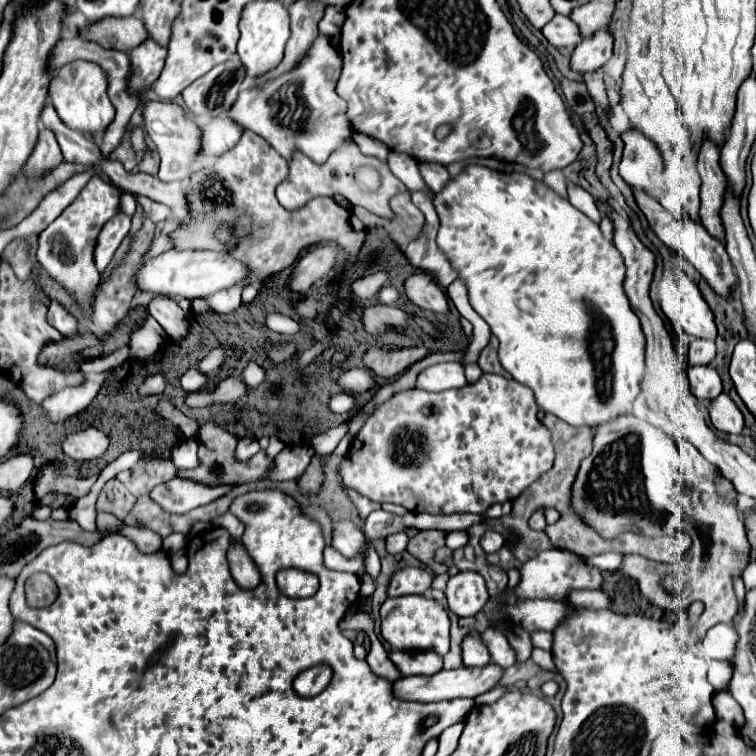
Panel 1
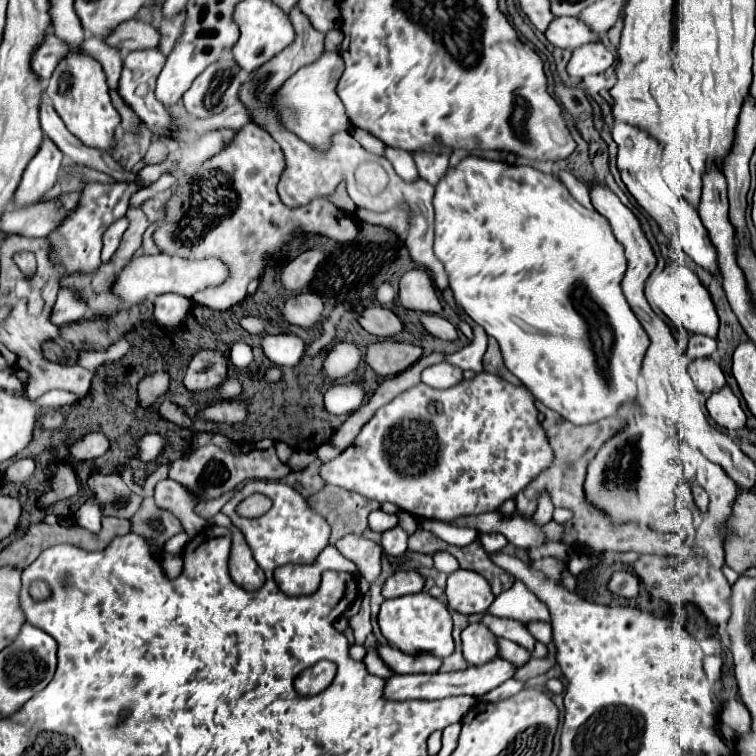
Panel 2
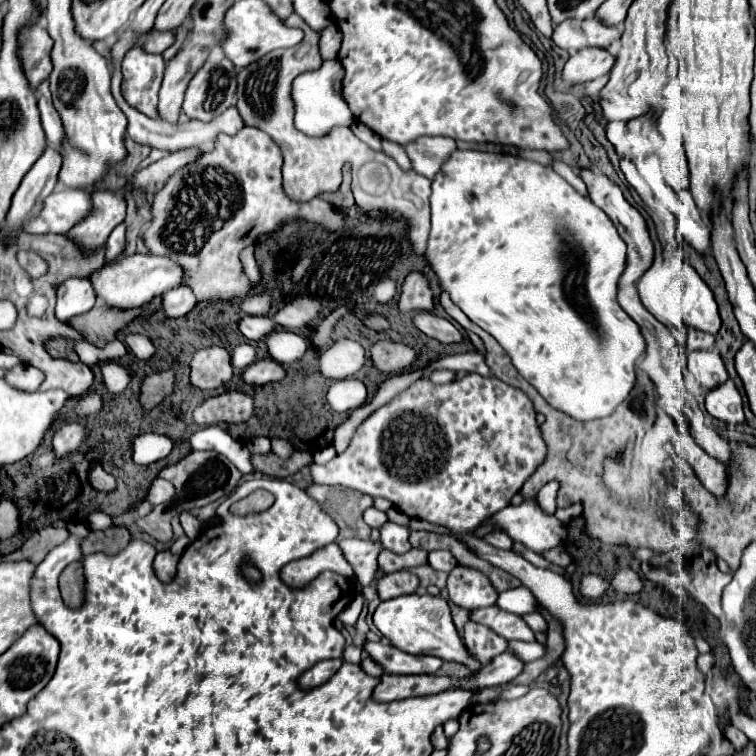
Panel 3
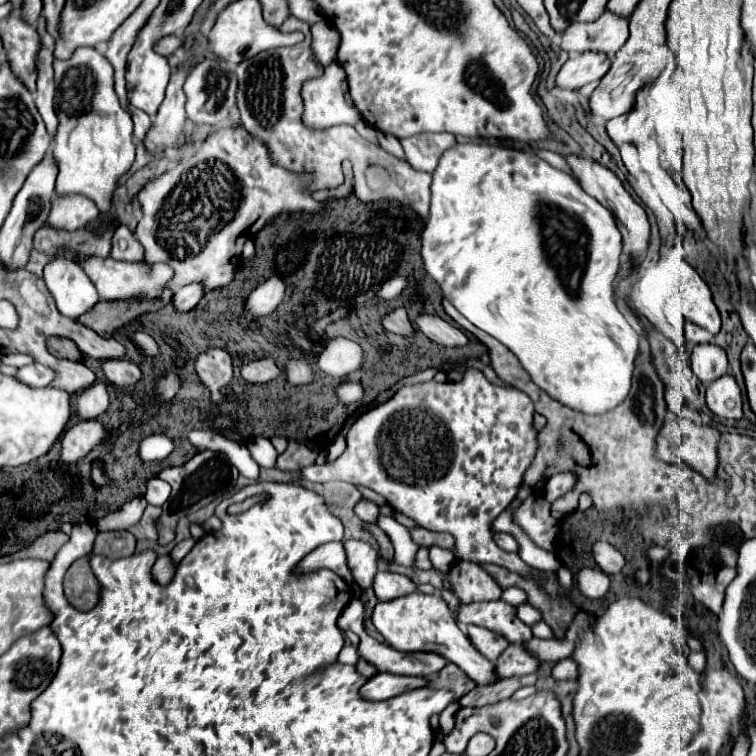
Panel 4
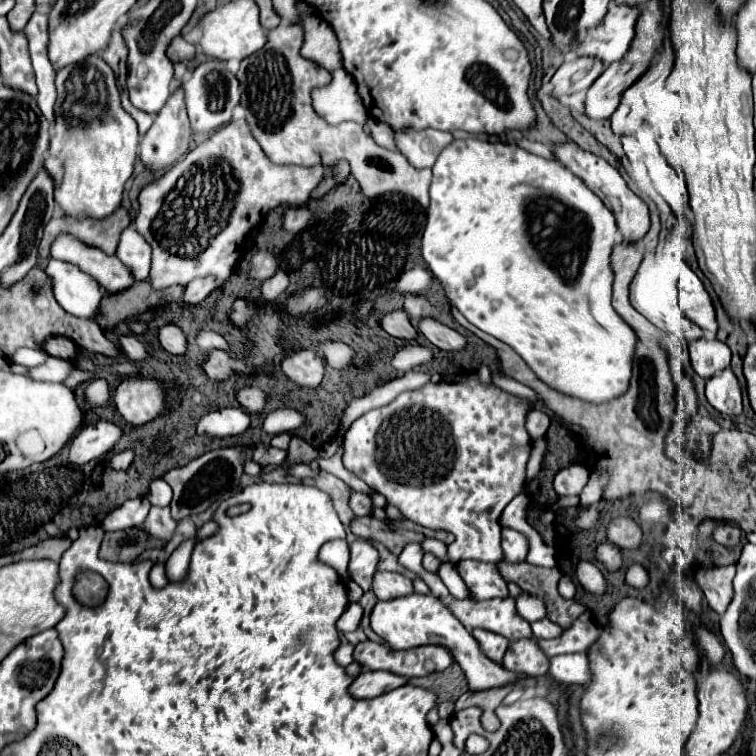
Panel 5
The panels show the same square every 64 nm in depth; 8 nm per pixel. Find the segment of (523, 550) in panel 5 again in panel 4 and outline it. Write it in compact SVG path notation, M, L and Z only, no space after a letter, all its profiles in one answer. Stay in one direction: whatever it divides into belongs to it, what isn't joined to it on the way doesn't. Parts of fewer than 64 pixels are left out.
M500 532L500 534L494 536L494 540L496 540L496 544L498 544L502 550L506 550L506 552L516 552L516 554L518 554L518 542L516 542L516 538L514 538L512 534Z

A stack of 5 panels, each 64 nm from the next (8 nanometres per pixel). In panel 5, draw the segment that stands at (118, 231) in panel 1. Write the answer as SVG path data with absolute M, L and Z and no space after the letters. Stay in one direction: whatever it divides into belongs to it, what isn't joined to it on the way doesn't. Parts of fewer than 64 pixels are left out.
M126 228L120 236L120 244L116 250L116 256L128 266L134 278L146 280L150 274L150 264L152 264L152 246L144 242L140 232L136 228Z

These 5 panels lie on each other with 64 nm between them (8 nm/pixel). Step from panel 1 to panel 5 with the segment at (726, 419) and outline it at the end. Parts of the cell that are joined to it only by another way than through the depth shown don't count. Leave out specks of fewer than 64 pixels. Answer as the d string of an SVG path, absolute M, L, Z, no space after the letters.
M730 368L706 380L706 398L722 414L742 414L742 390Z

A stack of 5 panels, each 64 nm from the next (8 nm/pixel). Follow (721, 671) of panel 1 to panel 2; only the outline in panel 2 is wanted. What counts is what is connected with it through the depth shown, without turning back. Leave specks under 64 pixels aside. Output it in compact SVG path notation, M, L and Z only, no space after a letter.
M706 656L704 658L704 672L710 678L710 682L720 676L720 670L722 670L722 658L720 656Z

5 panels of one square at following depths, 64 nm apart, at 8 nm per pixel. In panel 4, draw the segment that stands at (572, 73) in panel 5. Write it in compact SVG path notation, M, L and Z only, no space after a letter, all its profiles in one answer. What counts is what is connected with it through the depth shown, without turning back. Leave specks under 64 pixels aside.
M584 52L570 56L556 76L556 86L564 90L578 90L584 84L600 80L610 68L610 58L598 52Z

